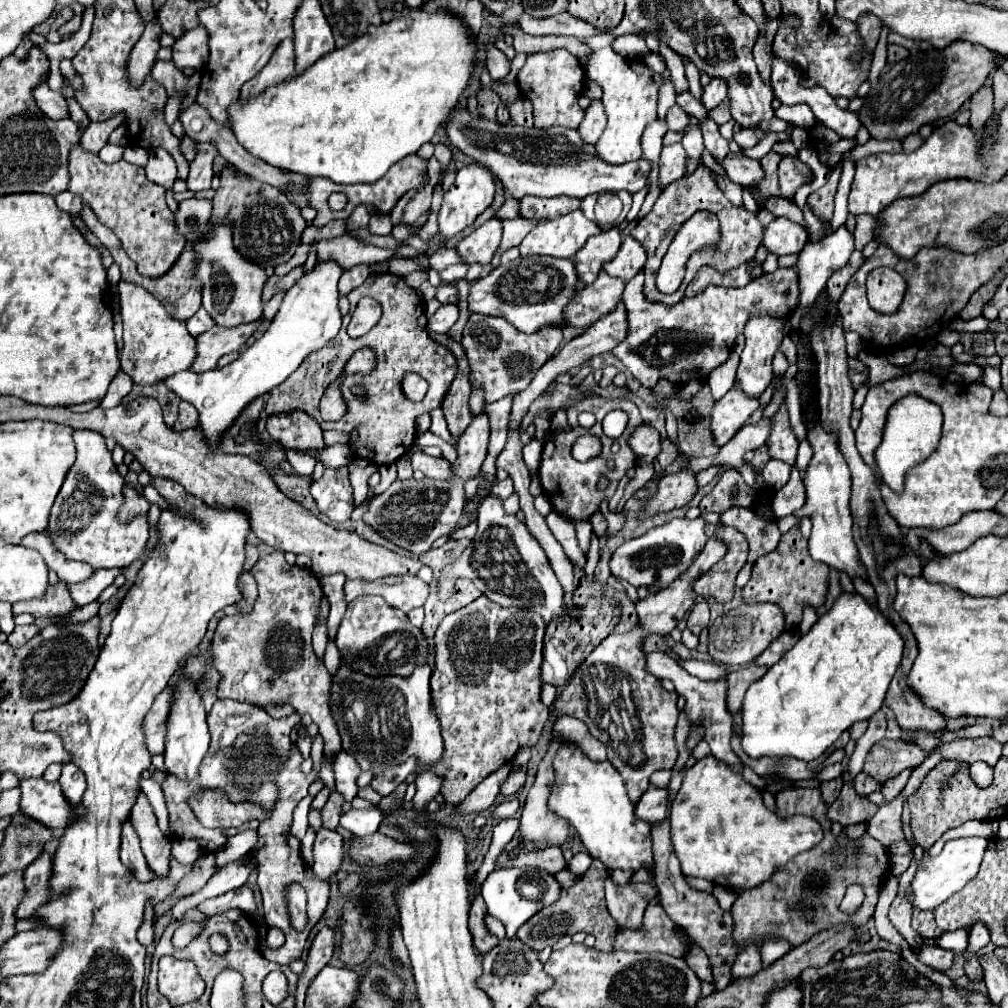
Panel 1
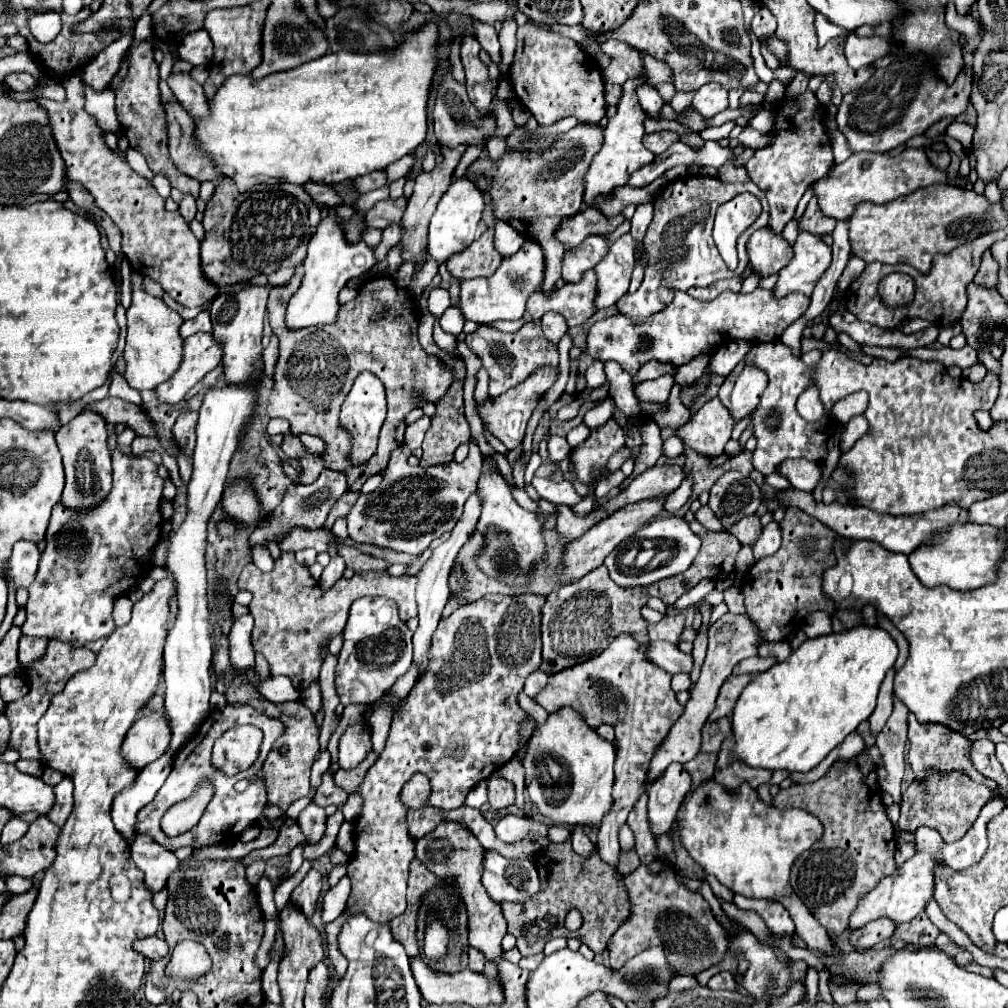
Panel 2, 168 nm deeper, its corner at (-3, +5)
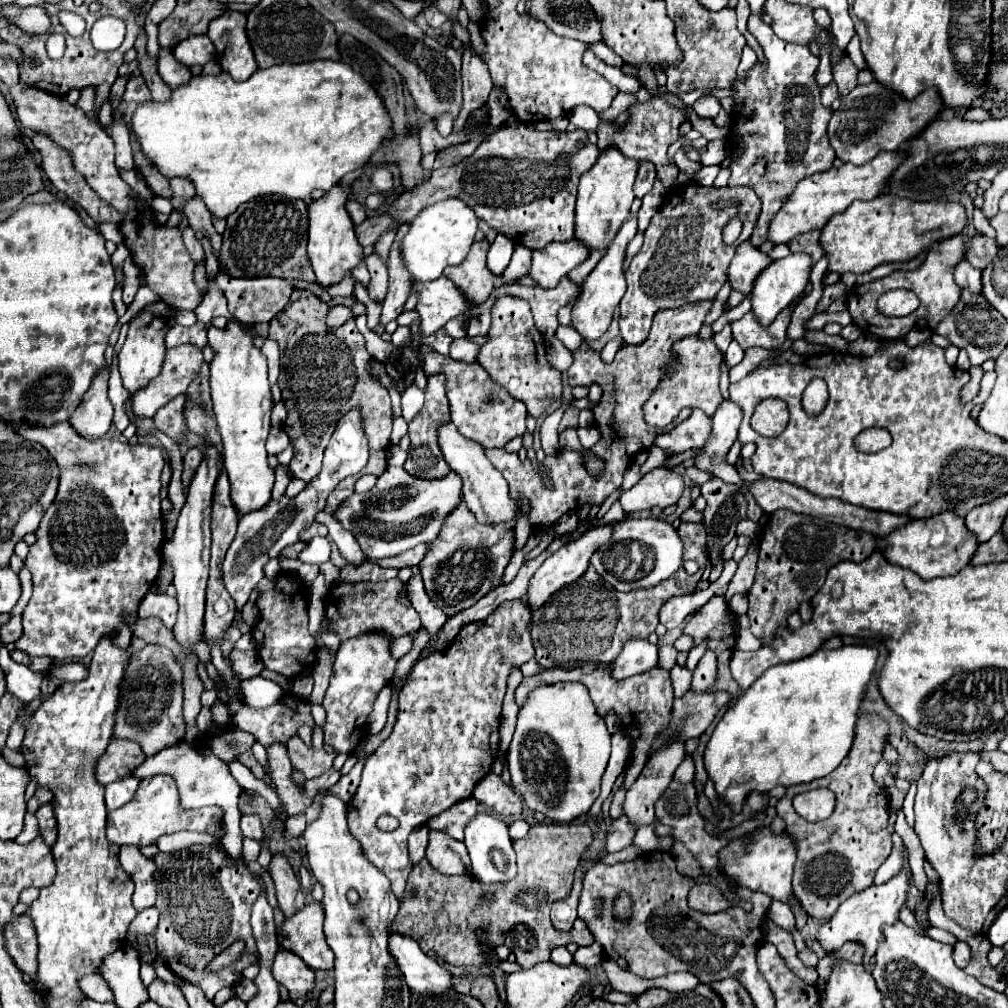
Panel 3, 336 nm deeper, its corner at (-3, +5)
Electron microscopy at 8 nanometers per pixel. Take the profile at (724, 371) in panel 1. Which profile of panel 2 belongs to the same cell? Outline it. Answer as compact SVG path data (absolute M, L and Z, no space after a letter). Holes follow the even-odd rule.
M733 340L733 342L725 344L723 348L719 348L711 356L707 368L711 370L713 376L723 376L725 378L737 366L737 362L743 360L743 356L747 354L749 348L751 348L751 342L747 342L747 340Z

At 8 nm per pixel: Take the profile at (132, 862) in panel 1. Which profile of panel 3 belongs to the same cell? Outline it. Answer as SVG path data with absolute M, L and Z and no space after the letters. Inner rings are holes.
M127 776L125 780L115 780L115 782L107 784L105 786L107 810L115 810L115 808L121 808L123 804L131 802L137 786L139 786L139 780L135 780L133 776Z

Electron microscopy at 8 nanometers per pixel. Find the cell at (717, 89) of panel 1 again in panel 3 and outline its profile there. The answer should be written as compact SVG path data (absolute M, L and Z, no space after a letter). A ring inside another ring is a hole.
M703 96L693 104L693 110L701 118L715 118L717 112L721 110L721 106L719 106L719 100L715 96Z

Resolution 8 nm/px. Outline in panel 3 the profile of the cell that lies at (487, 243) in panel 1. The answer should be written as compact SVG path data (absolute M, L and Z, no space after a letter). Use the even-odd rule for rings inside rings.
M485 240L475 242L463 264L455 268L447 268L447 272L443 272L443 276L449 278L471 304L485 302L491 290L495 288L495 276L487 272L487 264L485 264L487 250L489 250L489 242Z

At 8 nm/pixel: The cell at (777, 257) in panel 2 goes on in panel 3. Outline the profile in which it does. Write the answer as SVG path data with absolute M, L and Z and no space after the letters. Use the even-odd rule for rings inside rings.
M749 240L737 246L737 252L727 268L727 282L731 284L731 290L737 290L741 294L751 292L751 284L765 268L765 264L771 264L771 258L763 254L759 248L755 248Z

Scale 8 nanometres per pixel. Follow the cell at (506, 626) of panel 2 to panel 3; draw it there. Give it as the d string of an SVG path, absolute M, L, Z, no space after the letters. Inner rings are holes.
M523 600L501 604L487 620L461 628L459 642L453 642L447 652L437 652L417 662L399 694L399 716L391 736L365 762L361 784L347 808L349 830L361 842L367 860L391 880L391 890L397 898L403 896L407 876L413 868L407 852L407 836L433 816L445 812L451 804L469 798L475 784L491 770L499 750L499 722L507 676L513 666L521 666L535 656L527 630L529 620L531 610ZM381 814L395 816L401 822L399 828L395 832L381 832L375 826Z

